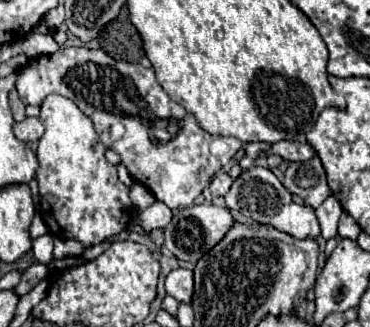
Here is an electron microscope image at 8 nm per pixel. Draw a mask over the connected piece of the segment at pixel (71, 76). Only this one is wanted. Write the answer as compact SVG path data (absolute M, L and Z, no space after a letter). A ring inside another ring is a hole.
M66 47L52 55L28 59L28 63L18 71L16 89L26 105L40 105L54 93L72 99L78 109L92 119L100 141L120 155L132 179L144 185L170 209L192 205L214 173L230 163L236 151L244 145L234 137L206 133L190 111L166 95L152 69L146 69L140 63L114 61L102 49ZM114 123L124 127L120 139L112 139L110 135Z

